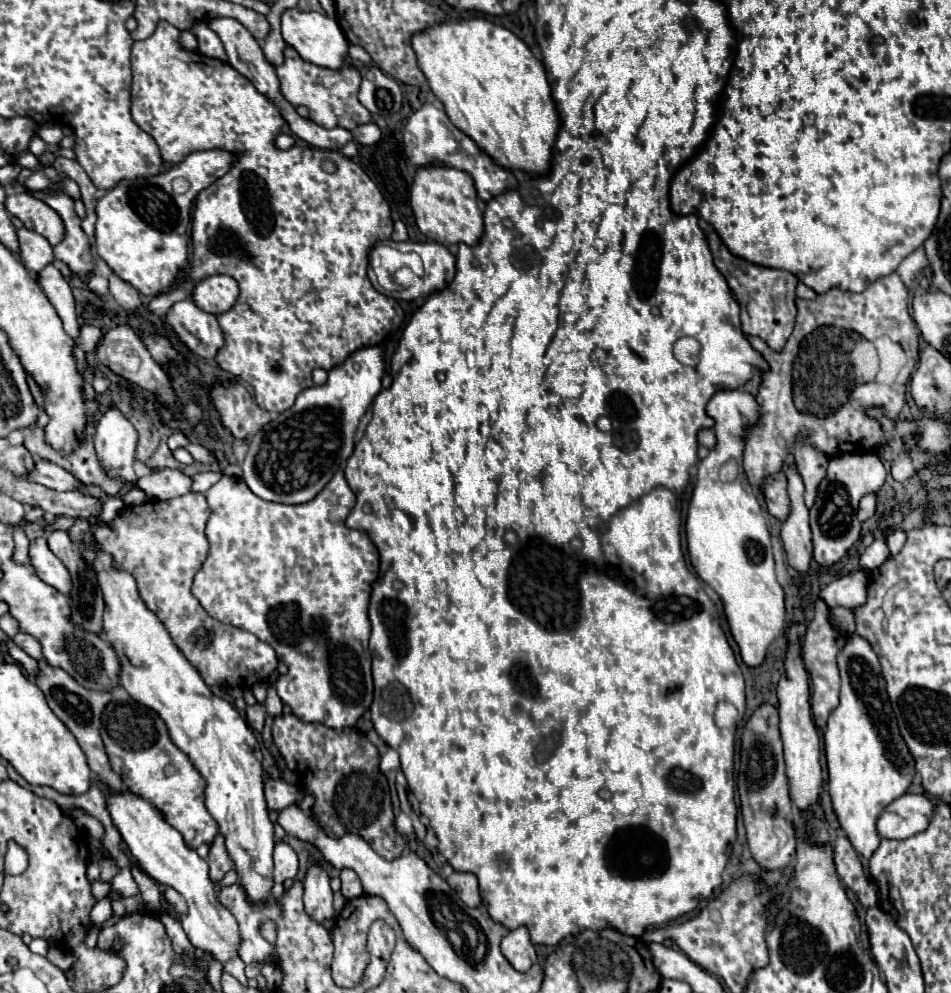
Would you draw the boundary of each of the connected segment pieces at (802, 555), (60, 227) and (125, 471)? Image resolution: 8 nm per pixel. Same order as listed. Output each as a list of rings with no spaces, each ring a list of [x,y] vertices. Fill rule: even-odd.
[[[788,465],[784,473],[788,479],[790,515],[782,523],[782,541],[788,553],[788,563],[798,571],[806,571],[812,559],[812,541],[810,541],[808,509],[804,505],[804,483],[796,465]]]
[[[28,191],[6,197],[4,201],[10,215],[18,217],[26,229],[40,233],[52,247],[64,239],[64,223],[60,215],[50,209],[42,199],[34,197]]]
[[[116,407],[100,417],[94,435],[94,449],[108,477],[120,477],[130,483],[138,479],[132,467],[136,459],[136,441],[136,429]]]

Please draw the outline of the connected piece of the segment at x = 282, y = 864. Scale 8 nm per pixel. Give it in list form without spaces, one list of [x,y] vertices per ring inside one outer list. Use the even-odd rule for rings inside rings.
[[[278,841],[274,847],[274,881],[284,883],[288,877],[296,877],[296,873],[298,873],[296,851],[288,843]]]

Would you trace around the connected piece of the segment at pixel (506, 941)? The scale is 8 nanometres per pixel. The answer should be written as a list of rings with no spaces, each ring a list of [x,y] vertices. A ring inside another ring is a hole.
[[[518,927],[510,931],[502,939],[502,953],[510,961],[510,965],[518,971],[528,971],[530,965],[536,961],[534,943],[530,939],[530,933],[526,927]]]

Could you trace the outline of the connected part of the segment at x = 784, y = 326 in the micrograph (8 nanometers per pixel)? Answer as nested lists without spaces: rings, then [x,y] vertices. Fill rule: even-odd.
[[[714,229],[708,233],[708,245],[710,245],[710,251],[714,255],[714,265],[726,277],[732,293],[736,295],[738,305],[748,313],[750,325],[744,327],[744,333],[746,335],[758,335],[760,339],[764,339],[768,343],[768,347],[772,351],[784,349],[788,337],[792,335],[794,321],[796,321],[796,311],[798,311],[796,309],[796,285],[798,285],[798,279],[788,271],[748,265],[748,261],[734,257]]]

